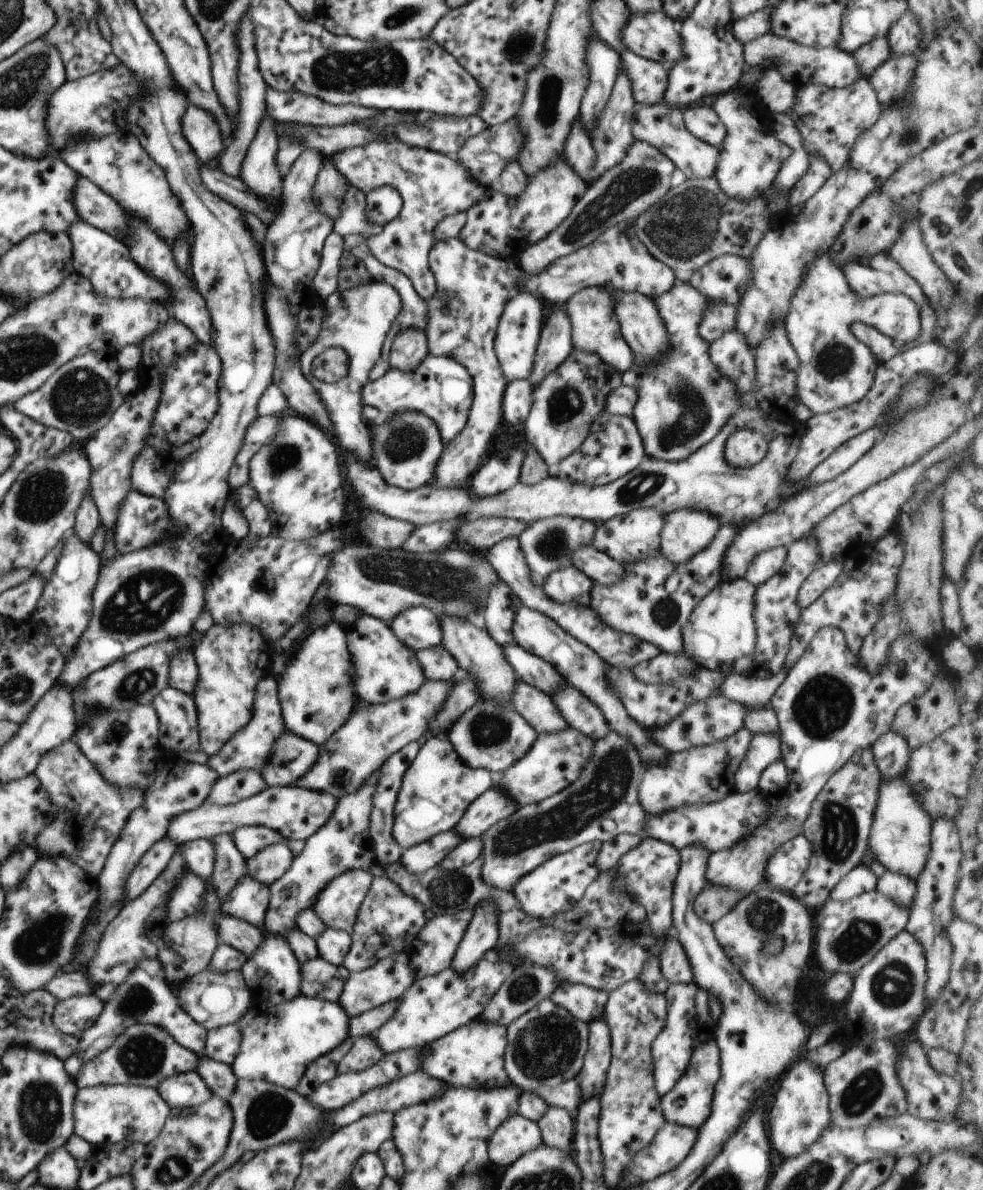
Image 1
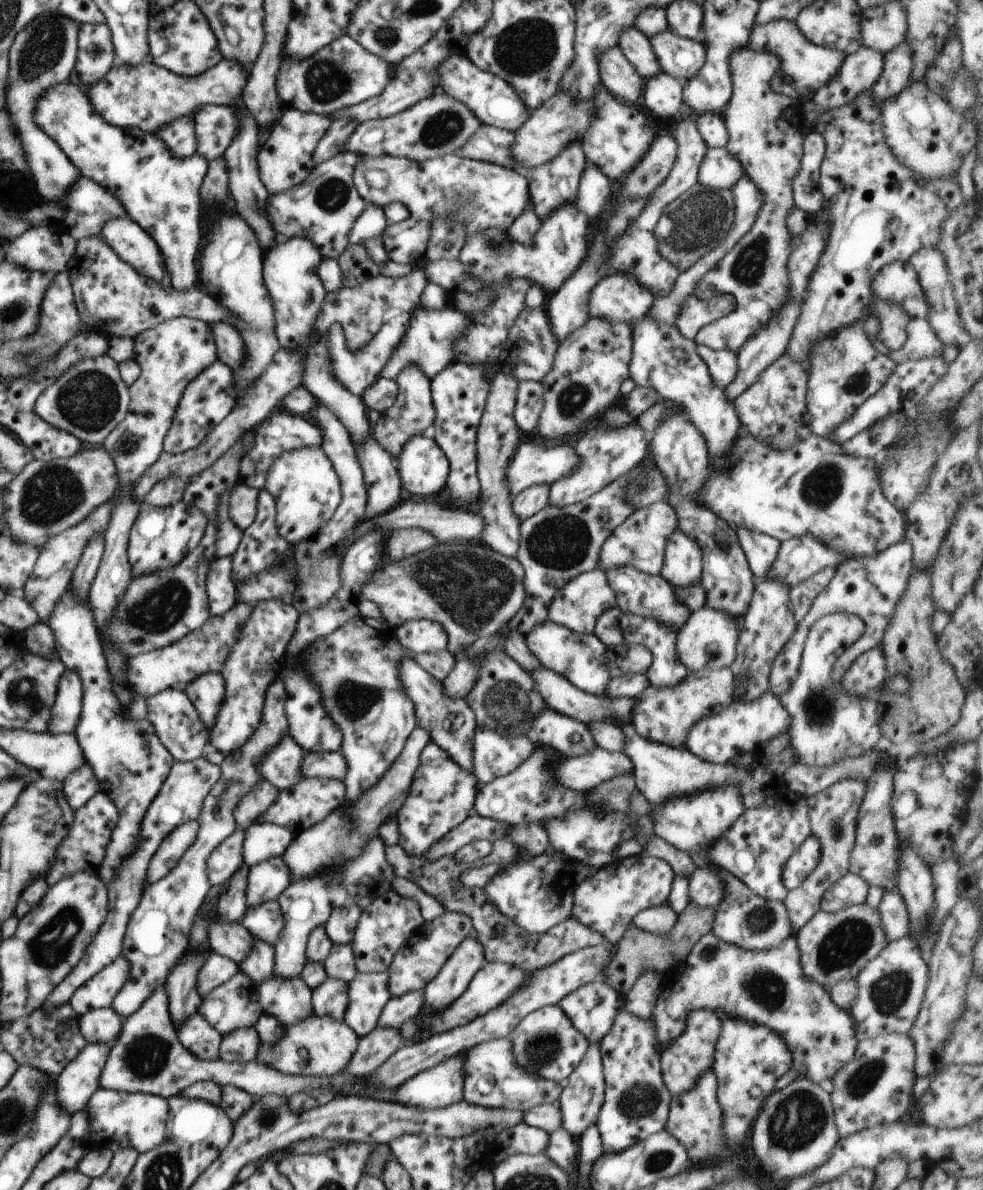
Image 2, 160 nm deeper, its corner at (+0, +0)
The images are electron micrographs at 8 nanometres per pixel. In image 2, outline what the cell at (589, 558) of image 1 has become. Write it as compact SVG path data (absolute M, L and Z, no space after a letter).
M632 567L613 568L610 571L604 571L604 573L608 574L607 581L616 595L615 604L622 612L654 619L661 625L673 627L676 632L686 624L692 614L677 597L673 586L659 574L656 576L644 574Z

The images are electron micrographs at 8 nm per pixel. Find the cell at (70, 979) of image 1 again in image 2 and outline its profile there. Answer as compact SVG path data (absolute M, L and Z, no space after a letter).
M117 956L98 974L87 980L72 996L70 1006L81 1017L90 1009L107 1009L131 977L131 966L124 956Z

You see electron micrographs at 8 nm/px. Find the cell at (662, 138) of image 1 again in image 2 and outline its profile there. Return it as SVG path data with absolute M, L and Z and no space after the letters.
M725 147L709 148L699 164L699 182L718 190L730 190L744 175L740 161Z

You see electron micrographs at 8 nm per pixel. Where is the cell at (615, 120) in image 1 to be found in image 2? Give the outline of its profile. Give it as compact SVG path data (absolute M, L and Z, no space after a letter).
M618 46L603 52L597 58L597 62L599 63L600 86L606 86L614 97L632 106L630 102L638 99L644 87L644 80L632 63L628 62Z

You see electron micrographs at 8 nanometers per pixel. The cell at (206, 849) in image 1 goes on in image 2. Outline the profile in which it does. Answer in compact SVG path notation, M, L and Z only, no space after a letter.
M236 829L223 843L220 843L207 858L209 881L212 886L224 885L241 868L245 830Z

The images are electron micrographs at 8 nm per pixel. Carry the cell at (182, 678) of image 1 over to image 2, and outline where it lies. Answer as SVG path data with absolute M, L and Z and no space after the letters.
M206 673L199 676L196 680L193 680L184 690L184 692L189 696L192 704L196 707L198 711L200 720L204 723L207 733L210 734L213 731L215 720L217 717L217 712L222 706L225 697L225 680L220 673Z

